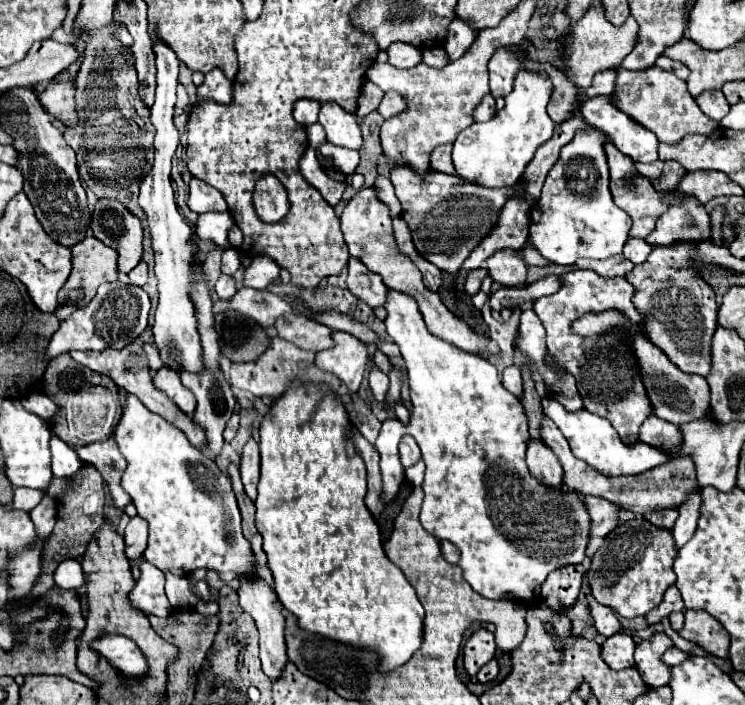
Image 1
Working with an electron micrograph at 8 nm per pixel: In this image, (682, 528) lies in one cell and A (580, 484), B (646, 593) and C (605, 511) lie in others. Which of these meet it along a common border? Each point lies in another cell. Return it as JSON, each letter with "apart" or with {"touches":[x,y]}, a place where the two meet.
{"A":{"touches":[687,497]},"B":{"touches":[673,541]},"C":"apart"}

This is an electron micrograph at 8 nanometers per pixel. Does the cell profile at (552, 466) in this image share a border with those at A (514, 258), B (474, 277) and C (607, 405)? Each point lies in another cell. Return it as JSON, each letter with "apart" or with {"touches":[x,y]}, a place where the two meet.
{"A":"apart","B":"apart","C":"apart"}

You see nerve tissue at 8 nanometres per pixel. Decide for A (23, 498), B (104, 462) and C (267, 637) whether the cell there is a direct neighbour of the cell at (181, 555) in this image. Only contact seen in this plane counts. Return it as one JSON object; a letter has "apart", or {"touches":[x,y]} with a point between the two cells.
{"A":"apart","B":{"touches":[125,469]},"C":{"touches":[251,578]}}

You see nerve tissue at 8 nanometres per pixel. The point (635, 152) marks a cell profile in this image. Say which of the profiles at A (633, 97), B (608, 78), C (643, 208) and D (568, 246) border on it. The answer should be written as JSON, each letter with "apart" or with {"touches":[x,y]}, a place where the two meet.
{"A":{"touches":[633,119]},"B":{"touches":[596,95]},"C":{"touches":[621,152]},"D":{"touches":[600,130]}}

